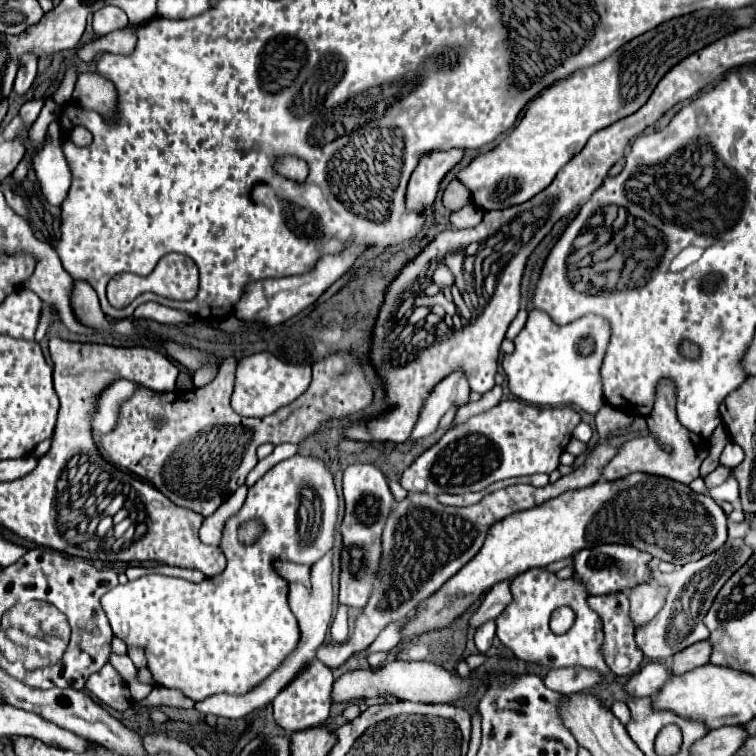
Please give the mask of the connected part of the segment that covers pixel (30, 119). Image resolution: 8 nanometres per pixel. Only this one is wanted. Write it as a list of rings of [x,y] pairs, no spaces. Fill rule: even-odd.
[[[31,100],[31,102],[25,102],[25,104],[21,106],[21,110],[19,110],[19,116],[21,116],[23,124],[25,124],[25,126],[31,126],[31,124],[37,120],[41,108],[43,108],[43,100]]]

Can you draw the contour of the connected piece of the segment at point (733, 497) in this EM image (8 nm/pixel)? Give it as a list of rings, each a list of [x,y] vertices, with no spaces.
[[[731,476],[725,484],[721,484],[717,488],[711,488],[709,496],[715,502],[731,502],[733,506],[739,506],[739,486],[737,486],[737,480]]]

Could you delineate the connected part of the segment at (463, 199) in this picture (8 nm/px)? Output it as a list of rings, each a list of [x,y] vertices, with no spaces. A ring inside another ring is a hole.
[[[451,180],[449,186],[445,188],[445,194],[443,194],[443,204],[445,208],[449,210],[461,210],[463,206],[471,204],[471,192],[467,192],[465,184],[461,184],[459,180]]]

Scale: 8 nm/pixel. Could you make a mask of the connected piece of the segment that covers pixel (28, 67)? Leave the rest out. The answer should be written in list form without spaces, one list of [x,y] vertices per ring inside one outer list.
[[[31,54],[23,56],[21,68],[19,68],[19,72],[17,72],[17,78],[15,78],[13,94],[17,94],[17,96],[23,96],[23,94],[25,94],[25,92],[31,88],[33,80],[35,80],[35,74],[37,74],[37,58],[35,58],[35,56],[31,56]]]

